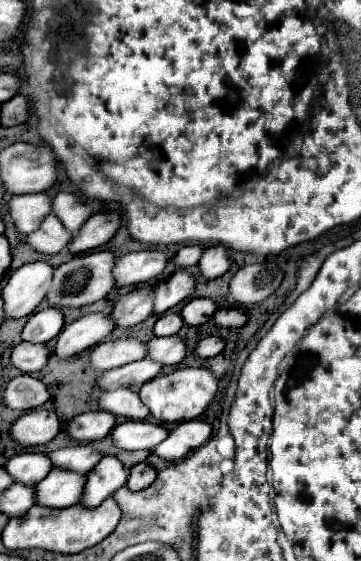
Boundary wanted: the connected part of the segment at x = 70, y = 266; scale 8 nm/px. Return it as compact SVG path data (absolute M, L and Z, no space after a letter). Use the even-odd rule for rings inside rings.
M91 251L85 255L77 255L71 261L59 265L53 275L53 283L47 291L47 299L53 307L81 307L87 303L95 303L103 299L113 287L115 287L115 277L113 277L113 265L115 257L111 251Z

